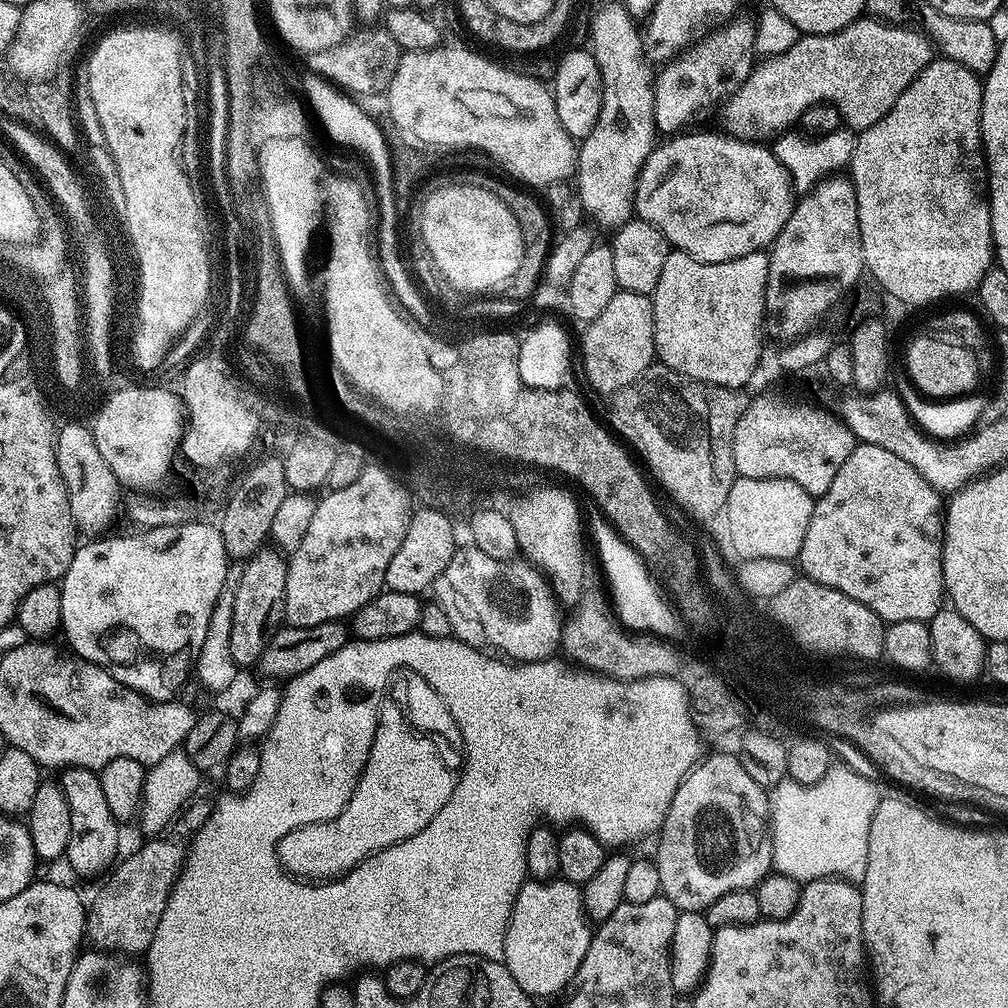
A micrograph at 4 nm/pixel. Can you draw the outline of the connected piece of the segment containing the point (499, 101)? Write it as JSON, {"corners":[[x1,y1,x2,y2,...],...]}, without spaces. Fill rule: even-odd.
{"corners":[[441,46,439,48,431,48,425,52,419,50,405,51,394,80,387,90,386,100,388,100,387,115,393,116,404,128,413,129,416,139,421,145,431,146,436,150,440,150,440,148,477,148,478,151,485,152,490,159,497,160,509,172,507,175,521,185,532,186,528,184,541,184,541,186,547,186,556,181,567,181,575,173,578,144,570,134,566,134,566,130,562,130,562,126,558,122,556,99,552,97,551,87,545,81,543,84,542,81,535,80,532,76,523,76,520,72,511,72,510,69,503,68,502,65,495,64,494,61,487,60,486,57,479,56,478,53,471,52,468,48,447,48,447,46]]}

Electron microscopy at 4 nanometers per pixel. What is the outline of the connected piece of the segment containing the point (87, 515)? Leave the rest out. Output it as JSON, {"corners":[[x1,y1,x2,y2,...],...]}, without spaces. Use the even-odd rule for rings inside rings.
{"corners":[[87,423,64,424,61,428,59,425,55,429,54,435,56,438,56,465,58,466,58,474,66,486,66,502,70,502,70,514,74,518,77,529,81,533,103,533,105,531,104,523,115,514,116,507,120,504,122,485,116,479,114,470,110,470,110,466,106,466,106,458,102,458,102,454,98,454,98,446,94,442,91,427]]}

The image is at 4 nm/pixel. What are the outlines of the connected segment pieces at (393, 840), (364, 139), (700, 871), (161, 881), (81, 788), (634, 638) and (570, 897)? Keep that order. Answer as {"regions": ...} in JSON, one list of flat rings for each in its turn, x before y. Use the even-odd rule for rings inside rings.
{"regions":[[[397,675,394,683,387,689,384,701,380,703,380,719,376,726,369,760,342,814,338,814,332,820,321,820,296,828,280,839,277,852,286,872,308,882,327,882,339,878,362,863,366,857,373,856,375,852,394,846,398,842,406,842,414,838,414,834,426,830,426,826,430,826,430,818,434,818,434,814,438,814,438,810,442,810,442,806,450,802,450,794,454,794,456,789,457,769,462,764,461,749,450,744,444,734,413,732,410,727,400,725,398,712,410,712,408,706,410,704,406,680]],[[313,74,308,81,302,84,302,92,306,100,311,104,311,111,315,119,324,123,324,128,340,144,345,144,348,148,353,148,356,152,361,152,368,159,368,164,372,167,372,172,376,175,376,200,374,196,374,208,378,213,378,232,389,234,398,230,396,223,396,203,398,197,393,181,393,159,392,150,389,148,388,140,383,129,374,115,367,116,353,97,347,91,341,90,331,80,325,79,319,74]],[[716,752,705,760,703,757,693,766,678,786,664,824,660,827,660,841,657,842,654,853,660,891,667,900,674,902,674,906,680,912,703,913,704,909,718,902,722,894,730,894,730,890,743,888,755,889,756,885,773,871,772,833,766,827,765,817,763,820,744,801,744,796,761,795,762,789,758,782,754,782,754,778,750,778,747,763,737,756,731,756,728,752]],[[200,804,186,812,183,813,184,824,173,823,169,827,173,828,165,836,146,841,133,856,115,865,108,885,97,894,96,901,87,909,86,936,89,941,94,940,98,946,125,944,140,954,147,953,154,938,154,930,158,930,158,922,162,922,162,910,166,910,172,889,186,867,190,837,200,832,201,825,210,815,209,809,204,809]],[[66,768,59,776,60,789,62,794,66,794,66,802,70,806,70,842,66,861,74,871,86,876,103,868,111,869,120,848,121,825,114,814,110,814,110,806,106,806,106,794,99,775,91,768]],[[585,591,584,597,577,604,573,618,570,622,565,621,560,633,559,647,564,648,564,652,576,664,581,664,581,669,587,670,592,674,599,674,610,680,645,680,655,676,669,676,669,655,663,650,665,641,651,634,633,634,625,629,623,624,618,621,606,599,603,591]],[[563,878,527,879,518,890,506,930,502,963,525,996,556,996,571,985,582,958,590,950,594,928,584,908,581,885]]]}

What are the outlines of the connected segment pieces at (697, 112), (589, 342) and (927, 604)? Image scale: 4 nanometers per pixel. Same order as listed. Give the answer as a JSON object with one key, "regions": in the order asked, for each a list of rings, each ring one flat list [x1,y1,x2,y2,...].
{"regions":[[[736,23,721,27,715,33,717,36,701,52,668,62,672,64,666,65,661,72,659,69,654,80,654,122,657,133,680,134,691,129,695,120,702,119,711,108,719,109,735,95,742,82,750,78,758,60,756,32,751,23]],[[617,290,598,318,587,321,584,341,578,352,584,355,584,376,600,392,615,394,630,386,653,367,656,360,652,297]],[[857,443,856,449,846,460,846,466,842,466,842,470,838,472,838,478,834,478,834,482,830,484,830,490,813,503,810,526,798,557,798,568,807,579,818,582,822,586,830,586,834,590,846,594,846,598,854,598,854,602,874,610,874,614,878,614,880,619,888,624,906,622,907,620,923,620,925,622,932,620,934,614,938,614,938,610,945,607,946,604,944,590,944,512,942,511,941,493,935,492,930,486,930,482,926,482,926,478,922,478,922,474,918,474,918,470,914,470,914,466,902,462,902,458,898,458,898,454,890,454,890,450,882,450,882,446]]]}

